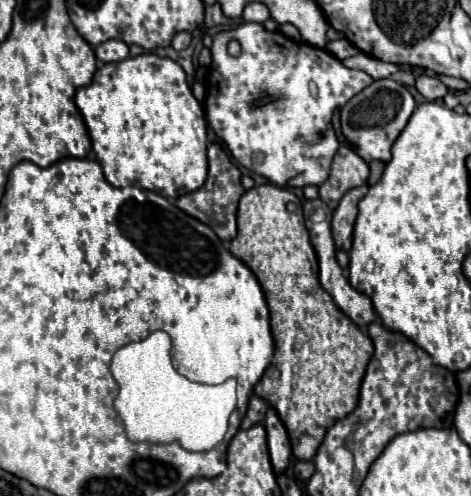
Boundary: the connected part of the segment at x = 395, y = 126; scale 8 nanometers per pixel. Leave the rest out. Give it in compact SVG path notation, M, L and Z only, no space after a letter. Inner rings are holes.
M381 78L381 80L375 80L365 90L361 90L341 108L341 128L345 138L357 146L357 154L365 162L371 162L371 160L389 162L393 142L407 126L415 108L417 104L405 86L397 84L391 78Z

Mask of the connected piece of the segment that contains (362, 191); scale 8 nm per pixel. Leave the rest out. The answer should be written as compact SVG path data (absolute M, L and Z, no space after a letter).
M367 184L351 188L349 192L345 192L345 196L341 198L337 210L333 212L333 220L331 220L333 238L335 238L337 248L341 248L345 252L351 250L353 226L355 226L355 218L357 218L357 204L367 194L367 190L369 190Z

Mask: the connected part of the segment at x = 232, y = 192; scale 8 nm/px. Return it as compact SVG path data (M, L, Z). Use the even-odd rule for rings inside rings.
M211 144L209 146L209 176L207 176L207 182L195 190L195 192L189 192L189 194L183 194L177 198L177 206L191 214L193 218L199 218L203 224L211 226L215 230L215 234L221 238L221 240L233 240L237 236L237 204L239 204L239 198L243 196L243 186L241 186L241 172L239 168L229 160L229 156L225 154L225 150L219 146L219 144Z

